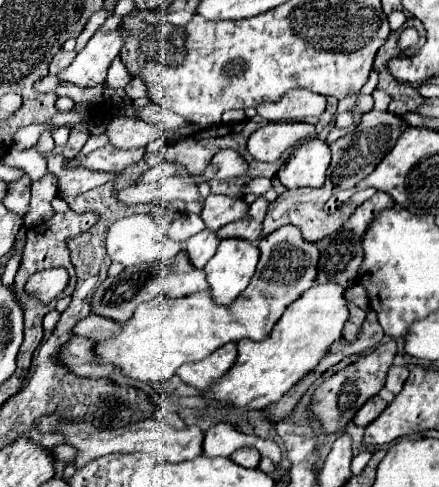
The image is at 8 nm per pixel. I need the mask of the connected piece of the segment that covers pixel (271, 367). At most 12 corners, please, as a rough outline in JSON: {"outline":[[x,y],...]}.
{"outline":[[340,284],[312,286],[204,396],[278,402],[320,364],[350,316]]}

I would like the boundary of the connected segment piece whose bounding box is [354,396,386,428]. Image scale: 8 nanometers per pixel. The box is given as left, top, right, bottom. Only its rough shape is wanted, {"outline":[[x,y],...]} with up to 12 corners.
{"outline":[[374,396],[358,410],[354,424],[366,428],[384,412],[386,402]]}

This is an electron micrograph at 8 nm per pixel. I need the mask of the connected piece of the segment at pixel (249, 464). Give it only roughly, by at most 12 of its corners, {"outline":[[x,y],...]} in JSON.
{"outline":[[240,448],[230,456],[244,468],[258,468],[260,452]]}

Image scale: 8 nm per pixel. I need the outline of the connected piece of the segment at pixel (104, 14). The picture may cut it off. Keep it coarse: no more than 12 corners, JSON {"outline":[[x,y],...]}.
{"outline":[[108,10],[94,12],[78,36],[76,52],[80,52],[92,34],[106,22]]}

